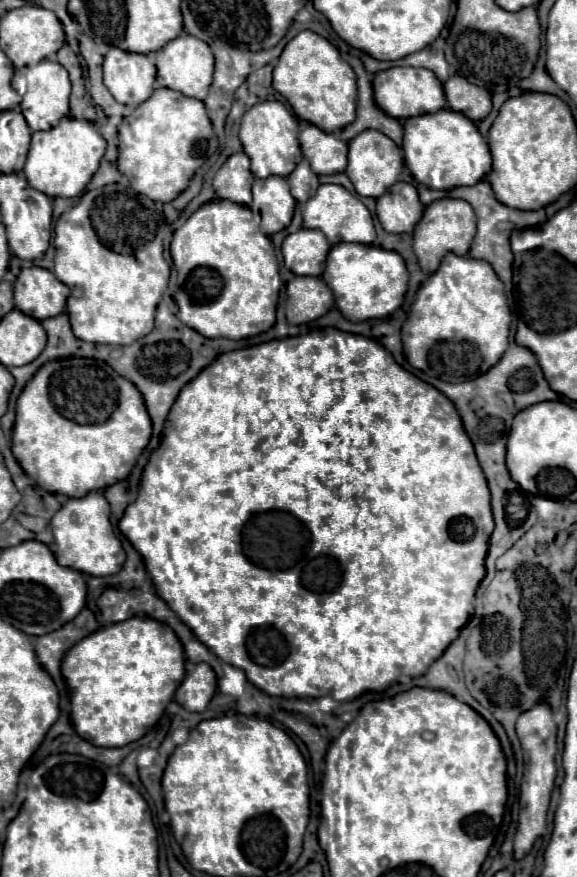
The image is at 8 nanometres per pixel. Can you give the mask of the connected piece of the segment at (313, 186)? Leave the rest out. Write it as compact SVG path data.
M303 159L295 167L295 171L287 177L287 181L289 181L289 187L291 187L291 195L297 199L297 203L305 203L311 195L315 195L315 191L319 187L319 179L313 173L307 159Z

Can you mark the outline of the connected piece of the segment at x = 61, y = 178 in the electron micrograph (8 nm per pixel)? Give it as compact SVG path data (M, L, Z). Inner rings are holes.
M63 117L53 129L33 133L23 173L30 187L43 191L49 197L77 197L99 169L105 145L105 139L99 135L93 123Z

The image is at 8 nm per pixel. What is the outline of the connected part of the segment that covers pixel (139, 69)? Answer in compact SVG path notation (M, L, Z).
M111 47L103 61L105 87L117 103L137 107L143 103L155 85L155 65L147 55Z

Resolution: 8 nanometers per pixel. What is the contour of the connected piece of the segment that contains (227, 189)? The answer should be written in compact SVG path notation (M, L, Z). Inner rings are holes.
M235 153L215 173L213 187L221 199L229 199L239 205L249 205L253 179L255 177L249 169L249 157L245 153Z

